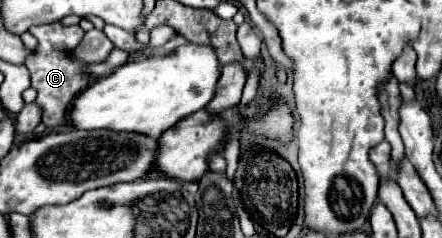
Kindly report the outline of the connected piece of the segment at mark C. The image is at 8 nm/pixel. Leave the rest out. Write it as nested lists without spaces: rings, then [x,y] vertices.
[[[50,23],[50,25],[30,27],[30,33],[38,39],[38,47],[36,47],[32,59],[26,61],[26,67],[30,71],[32,87],[38,91],[36,103],[44,111],[42,123],[46,123],[46,127],[56,127],[56,125],[64,123],[64,115],[66,115],[70,103],[74,101],[76,93],[88,85],[88,79],[84,79],[80,75],[82,63],[74,63],[74,59],[68,57],[68,51],[72,51],[80,43],[84,31],[80,29],[80,25],[64,27],[60,23]]]

